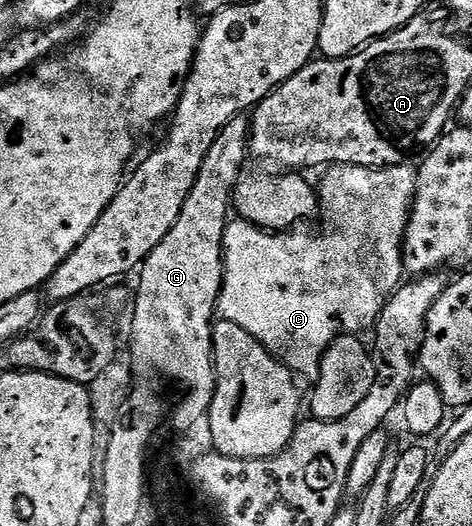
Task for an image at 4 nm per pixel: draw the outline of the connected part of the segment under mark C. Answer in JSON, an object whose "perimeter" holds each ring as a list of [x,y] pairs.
{"perimeter":[[[408,163],[397,164],[393,168],[356,168],[350,164],[339,164],[328,169],[329,172],[321,180],[321,188],[319,184],[319,208],[325,212],[325,220],[329,224],[333,224],[330,228],[325,228],[322,232],[301,232],[305,230],[286,230],[284,232],[275,232],[264,228],[257,228],[253,224],[249,224],[246,220],[233,218],[226,223],[225,237],[223,238],[223,246],[225,247],[225,277],[223,278],[223,286],[221,287],[221,297],[217,300],[217,310],[220,319],[227,322],[235,322],[235,326],[243,326],[243,330],[247,330],[247,334],[251,334],[272,356],[286,364],[293,372],[293,375],[302,381],[316,382],[319,378],[319,370],[321,369],[321,356],[326,350],[332,346],[335,341],[343,336],[350,334],[361,334],[365,327],[376,325],[377,315],[381,313],[383,303],[383,295],[381,296],[381,288],[377,285],[377,280],[373,277],[371,269],[365,265],[365,259],[369,256],[369,235],[377,228],[377,260],[381,264],[385,264],[385,284],[389,290],[396,289],[403,280],[403,265],[401,262],[401,246],[405,242],[405,227],[409,221],[409,209],[413,203],[413,195],[415,194],[415,186],[417,185],[417,173]]]}

